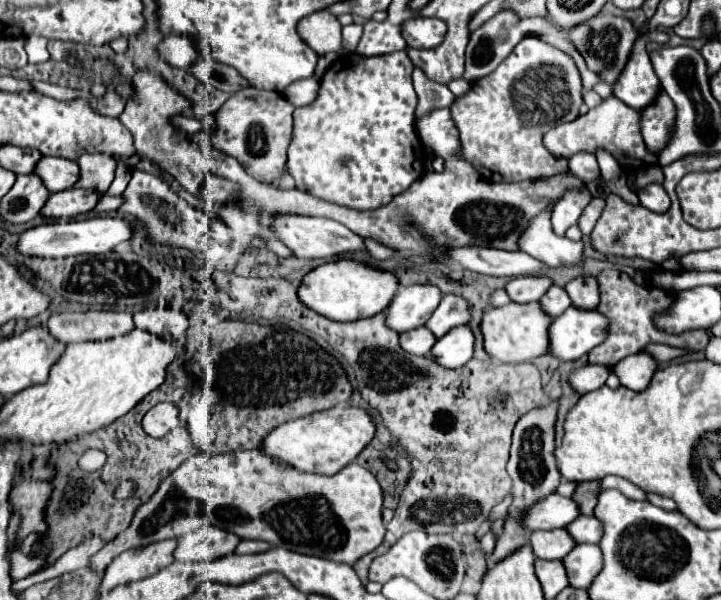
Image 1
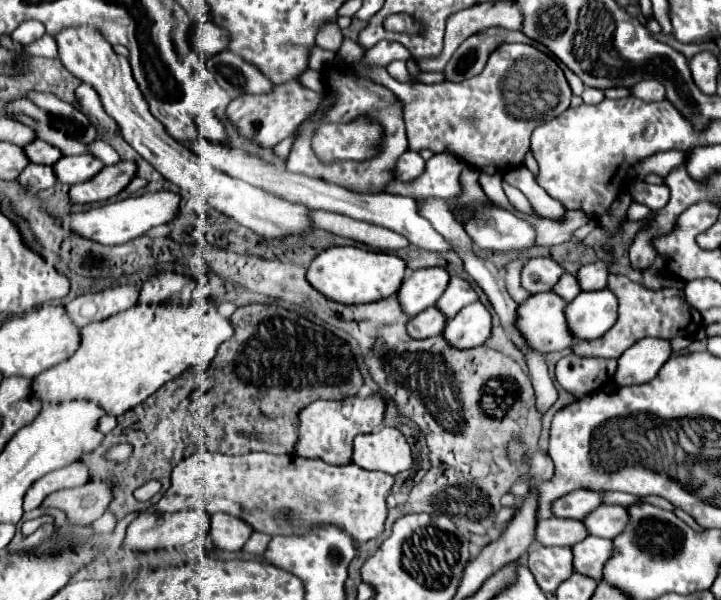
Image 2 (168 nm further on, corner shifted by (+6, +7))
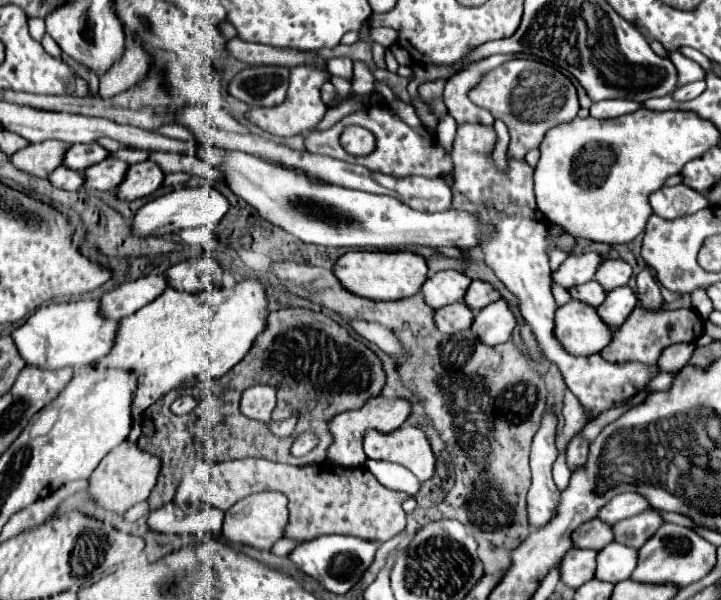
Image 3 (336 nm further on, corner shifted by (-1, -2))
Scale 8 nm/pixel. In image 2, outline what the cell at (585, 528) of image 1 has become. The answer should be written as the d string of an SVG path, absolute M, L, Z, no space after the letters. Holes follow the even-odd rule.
M602 504L596 510L592 510L592 514L588 514L588 518L584 518L582 522L588 534L600 536L600 538L614 538L620 534L620 530L624 530L626 520L628 520L628 514L624 506Z

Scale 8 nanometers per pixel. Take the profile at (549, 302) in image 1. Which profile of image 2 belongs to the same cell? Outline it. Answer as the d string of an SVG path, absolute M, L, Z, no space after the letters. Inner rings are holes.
M564 274L564 276L560 278L560 282L556 282L556 286L552 288L552 292L560 294L560 298L564 298L566 302L570 302L574 296L580 294L576 276L572 276L572 274Z

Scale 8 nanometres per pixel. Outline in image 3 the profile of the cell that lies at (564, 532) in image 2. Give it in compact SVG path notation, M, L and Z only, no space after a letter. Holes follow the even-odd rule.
M591 519L589 523L583 523L575 533L573 533L573 541L575 547L581 549L603 549L605 545L609 545L615 539L613 533L613 525L611 523L603 523L601 519Z

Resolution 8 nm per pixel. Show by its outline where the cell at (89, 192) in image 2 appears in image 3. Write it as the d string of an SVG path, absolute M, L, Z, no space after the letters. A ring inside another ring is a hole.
M143 161L143 163L131 165L125 181L117 189L117 195L125 201L141 199L145 195L155 193L161 187L163 177L165 173L161 171L159 165L155 165L155 161Z

